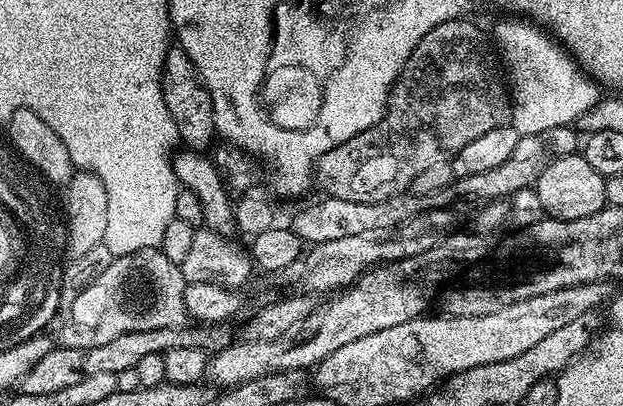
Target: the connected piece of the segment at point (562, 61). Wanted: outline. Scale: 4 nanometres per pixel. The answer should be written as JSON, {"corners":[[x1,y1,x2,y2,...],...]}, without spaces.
{"corners":[[523,18,499,21,492,34,496,55,509,66,512,94,510,125,522,135,568,126,601,100,598,83,568,54,563,46,532,21]]}

